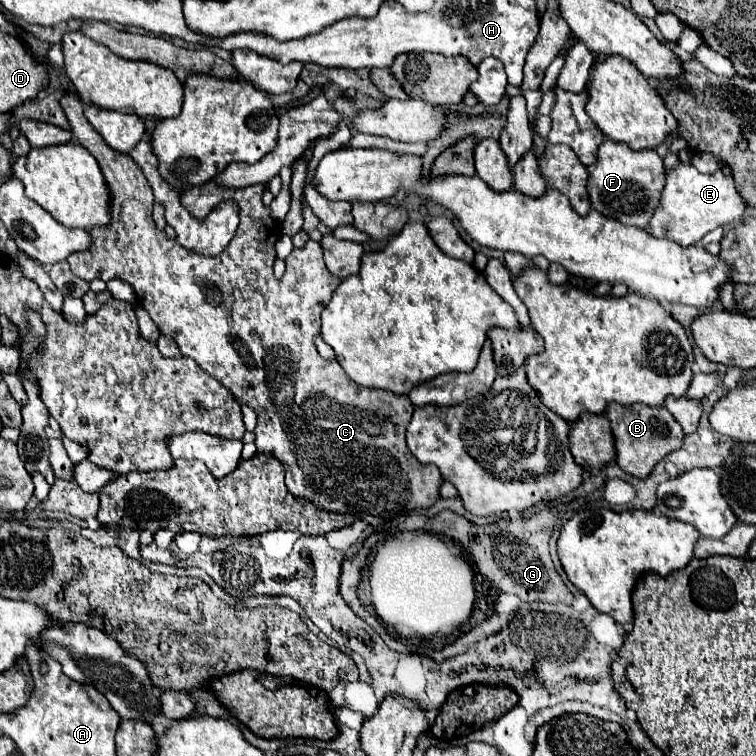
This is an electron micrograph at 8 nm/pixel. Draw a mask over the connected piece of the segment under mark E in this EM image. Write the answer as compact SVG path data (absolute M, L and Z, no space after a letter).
M678 162L678 166L666 168L666 184L646 232L656 238L670 238L680 246L692 246L716 226L738 224L744 218L744 206L746 200L738 194L734 178L724 176L720 170L702 174L692 164Z

